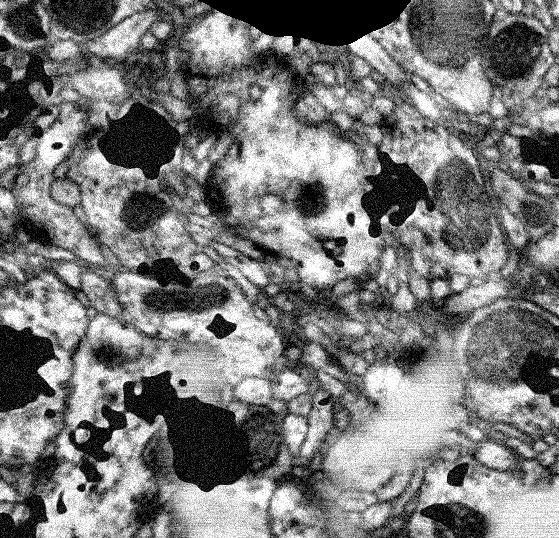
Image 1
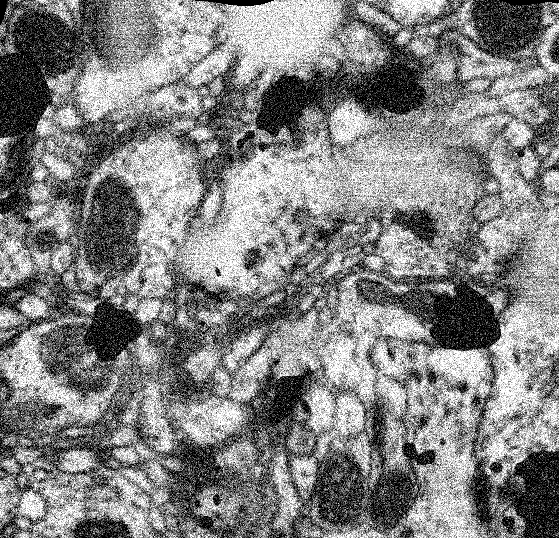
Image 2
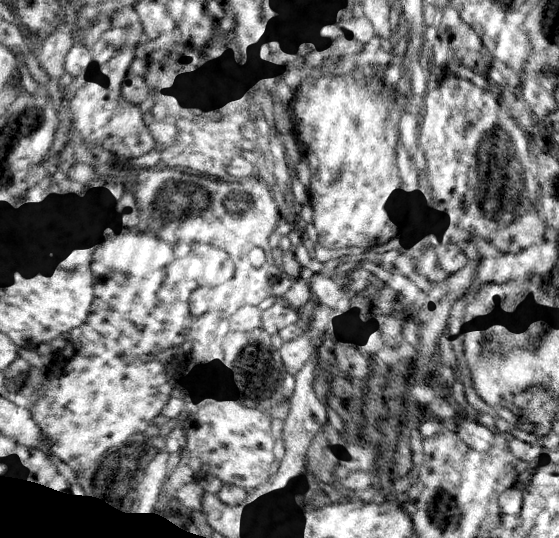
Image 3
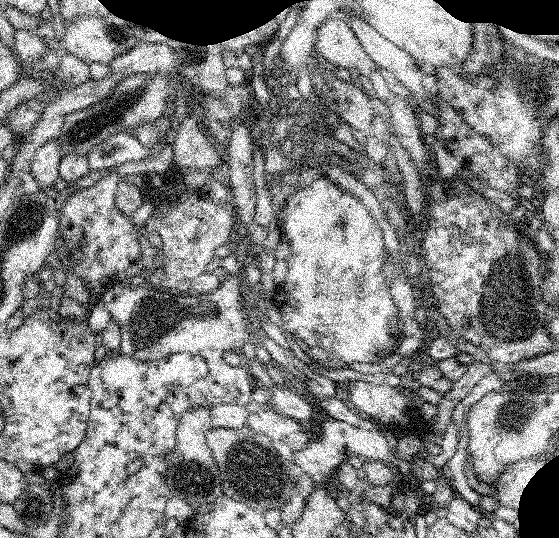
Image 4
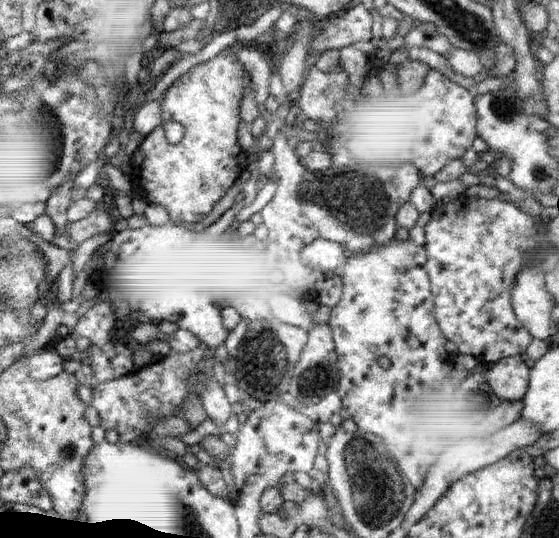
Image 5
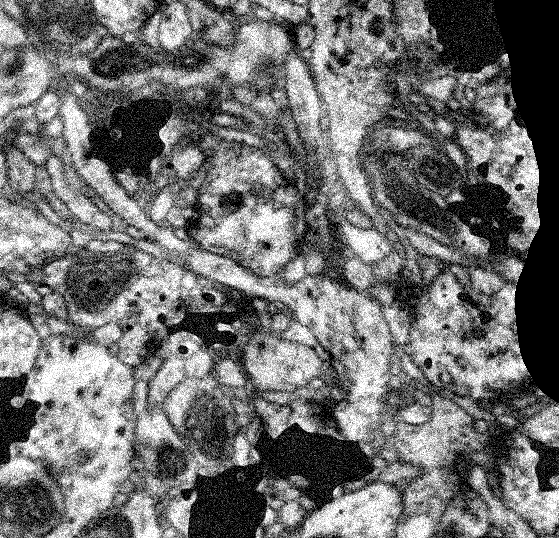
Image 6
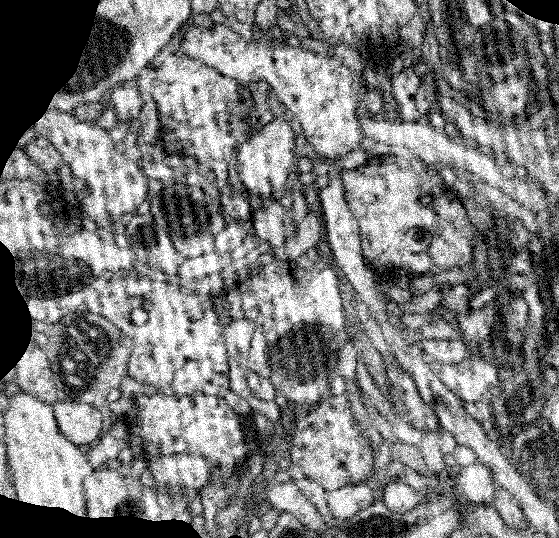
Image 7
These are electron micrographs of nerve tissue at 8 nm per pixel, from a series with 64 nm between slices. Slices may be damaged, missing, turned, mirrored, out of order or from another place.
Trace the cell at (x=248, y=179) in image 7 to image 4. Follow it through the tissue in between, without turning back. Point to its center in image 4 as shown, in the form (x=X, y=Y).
(x=343, y=438)

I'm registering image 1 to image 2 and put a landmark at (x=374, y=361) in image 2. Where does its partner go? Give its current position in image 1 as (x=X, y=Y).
(x=219, y=360)

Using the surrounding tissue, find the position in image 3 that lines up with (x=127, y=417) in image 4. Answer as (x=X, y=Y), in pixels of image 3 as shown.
(x=135, y=309)

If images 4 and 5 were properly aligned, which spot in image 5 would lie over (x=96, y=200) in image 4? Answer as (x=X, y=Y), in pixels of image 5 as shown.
(x=441, y=88)

